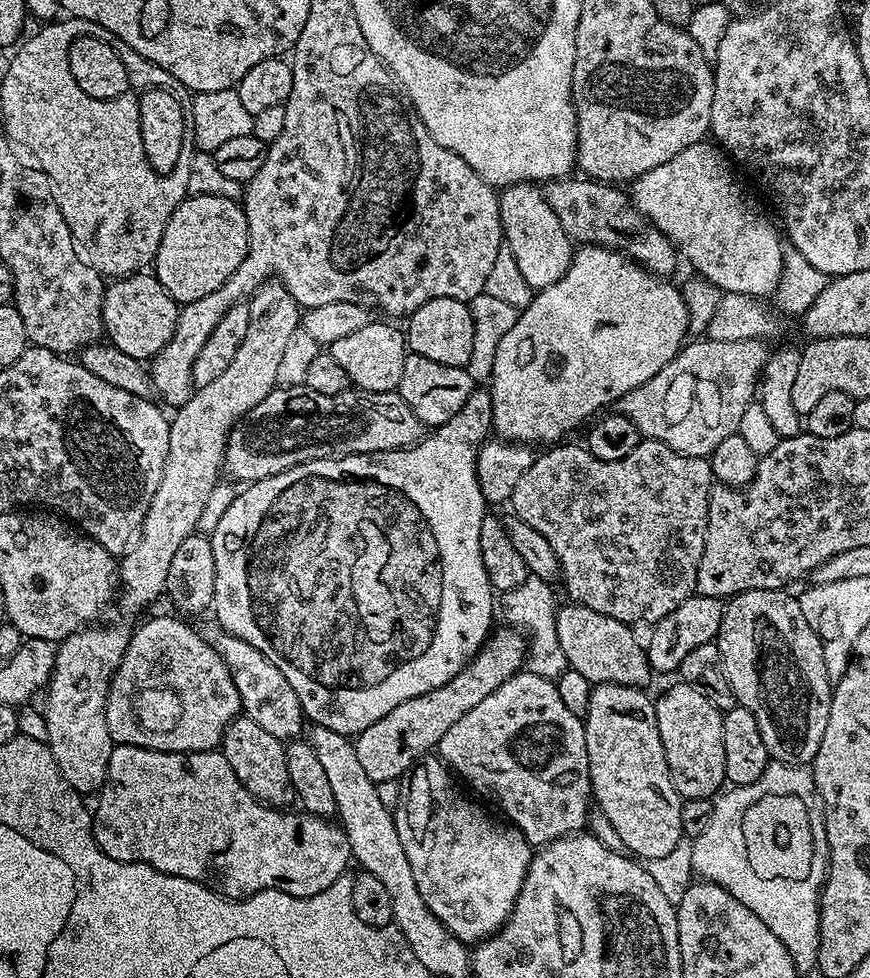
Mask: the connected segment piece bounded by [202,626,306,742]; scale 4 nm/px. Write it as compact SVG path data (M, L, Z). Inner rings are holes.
M219 626L211 627L203 629L202 635L226 662L234 678L234 686L238 686L243 715L258 722L258 726L262 726L262 730L267 730L269 734L274 734L274 738L285 742L297 739L303 733L300 731L306 725L306 717L298 694L294 694L294 686L286 682L286 674L282 674L282 670L278 670L278 666L274 666L274 662L266 659L261 652L254 650L250 642L242 642L242 638Z

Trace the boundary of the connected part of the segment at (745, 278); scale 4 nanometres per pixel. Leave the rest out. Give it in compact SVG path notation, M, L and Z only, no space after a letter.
M701 142L686 146L686 150L682 150L682 154L674 154L670 162L662 162L662 166L654 166L654 170L646 170L646 174L631 181L630 199L652 227L666 234L677 253L683 259L685 256L700 271L697 273L721 293L737 292L762 298L767 291L776 289L783 268L784 248L778 244L777 225L768 221L759 202L740 185L735 171L737 169L730 163L729 157L715 143Z

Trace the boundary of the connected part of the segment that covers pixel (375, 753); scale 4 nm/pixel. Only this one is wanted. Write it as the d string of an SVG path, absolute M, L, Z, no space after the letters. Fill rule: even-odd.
M503 627L489 632L484 645L475 652L462 671L450 678L450 682L394 706L386 718L378 718L374 726L366 726L366 730L355 737L358 762L362 762L366 774L370 774L377 786L388 781L399 781L421 756L429 755L439 745L442 734L446 734L446 730L450 730L458 718L474 710L482 698L494 694L502 682L524 668L526 641L523 635L515 627Z

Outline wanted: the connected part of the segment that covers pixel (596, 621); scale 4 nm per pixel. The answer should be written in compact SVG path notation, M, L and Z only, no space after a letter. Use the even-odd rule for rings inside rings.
M571 602L557 607L556 625L558 626L558 642L562 642L562 654L566 654L568 666L578 670L592 685L597 684L621 684L631 688L644 688L647 680L654 676L651 666L648 664L648 653L645 645L635 636L633 629L627 624L618 622L614 618L606 618L606 614L598 614L598 610L590 610L581 604Z

